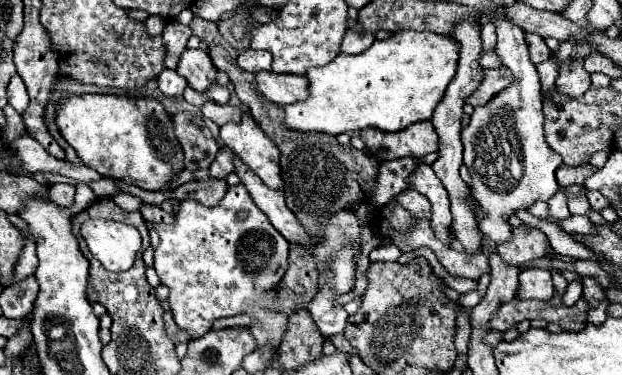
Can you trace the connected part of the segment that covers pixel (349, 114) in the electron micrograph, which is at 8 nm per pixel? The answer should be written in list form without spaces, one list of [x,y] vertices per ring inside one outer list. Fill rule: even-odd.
[[[403,30],[393,34],[387,40],[375,40],[365,52],[351,56],[351,54],[337,54],[325,66],[309,68],[309,96],[303,102],[281,106],[285,112],[285,126],[297,132],[325,132],[329,136],[339,136],[343,132],[363,130],[363,128],[377,128],[381,132],[399,132],[399,126],[411,126],[415,122],[431,120],[435,106],[441,102],[445,88],[455,76],[459,62],[459,44],[451,38],[433,32],[415,32]]]

